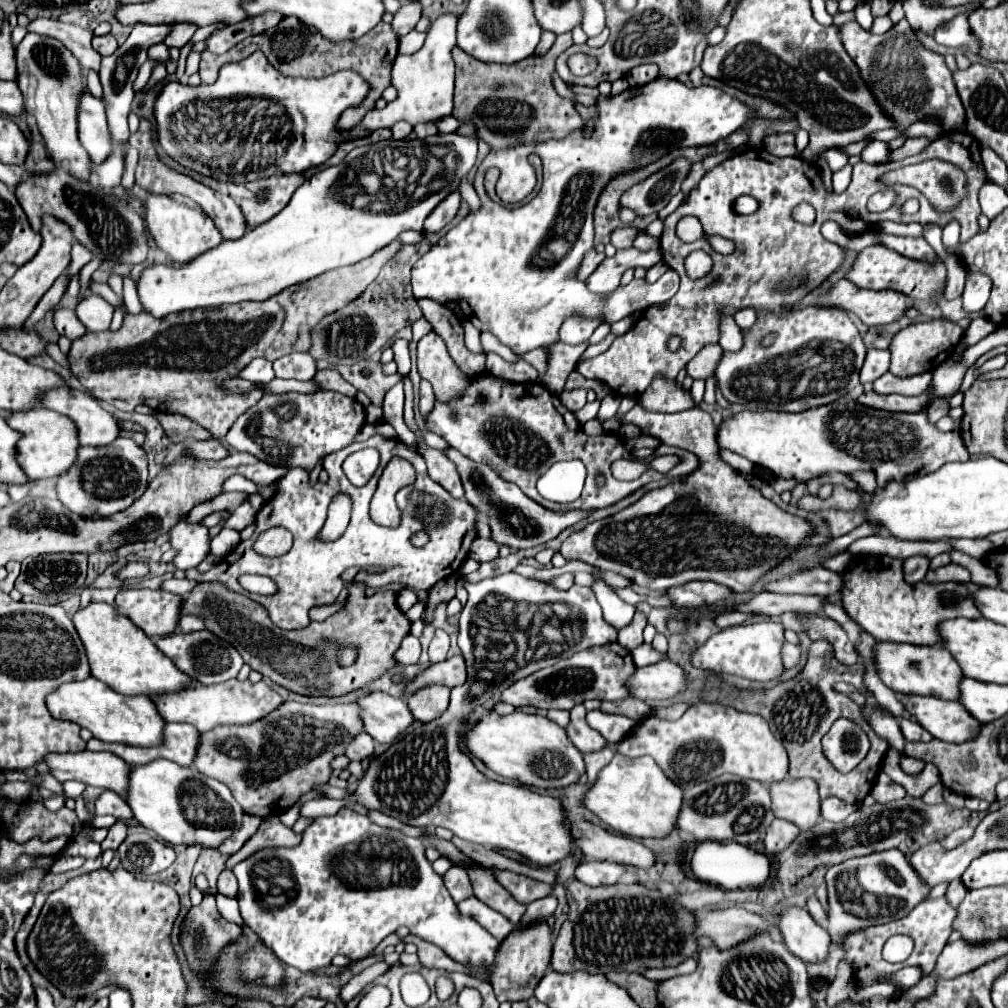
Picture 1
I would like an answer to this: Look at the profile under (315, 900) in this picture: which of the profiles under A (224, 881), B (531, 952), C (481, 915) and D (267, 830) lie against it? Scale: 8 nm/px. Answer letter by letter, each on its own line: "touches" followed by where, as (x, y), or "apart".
A: touches (237, 882)
B: touches (493, 962)
C: touches (477, 922)
D: touches (267, 847)

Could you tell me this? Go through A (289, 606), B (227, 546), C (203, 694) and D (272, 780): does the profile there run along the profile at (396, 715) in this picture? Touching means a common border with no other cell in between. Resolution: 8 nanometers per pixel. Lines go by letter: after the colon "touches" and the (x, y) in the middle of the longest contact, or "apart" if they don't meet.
A: apart
B: apart
C: apart
D: touches (359, 716)

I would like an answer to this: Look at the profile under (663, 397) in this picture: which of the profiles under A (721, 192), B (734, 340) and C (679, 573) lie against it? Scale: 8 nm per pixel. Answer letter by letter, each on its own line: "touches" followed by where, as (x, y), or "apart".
A: touches (653, 380)
B: apart
C: touches (660, 411)

